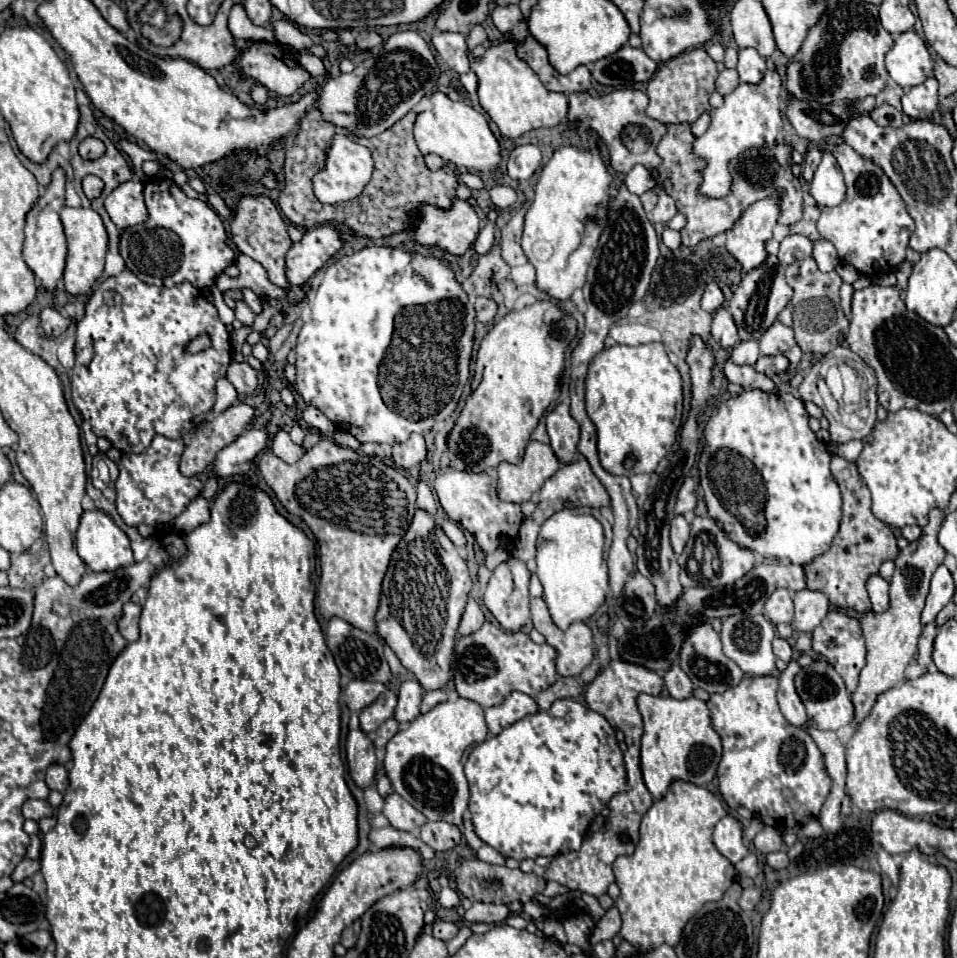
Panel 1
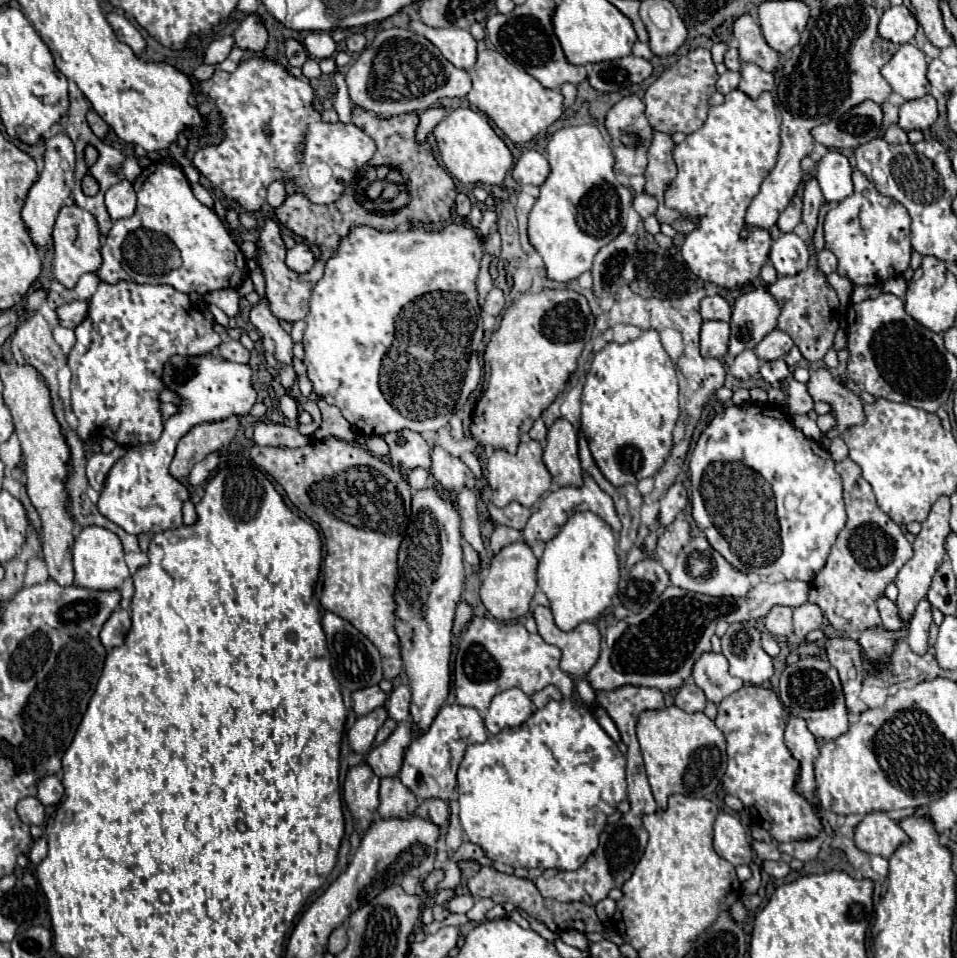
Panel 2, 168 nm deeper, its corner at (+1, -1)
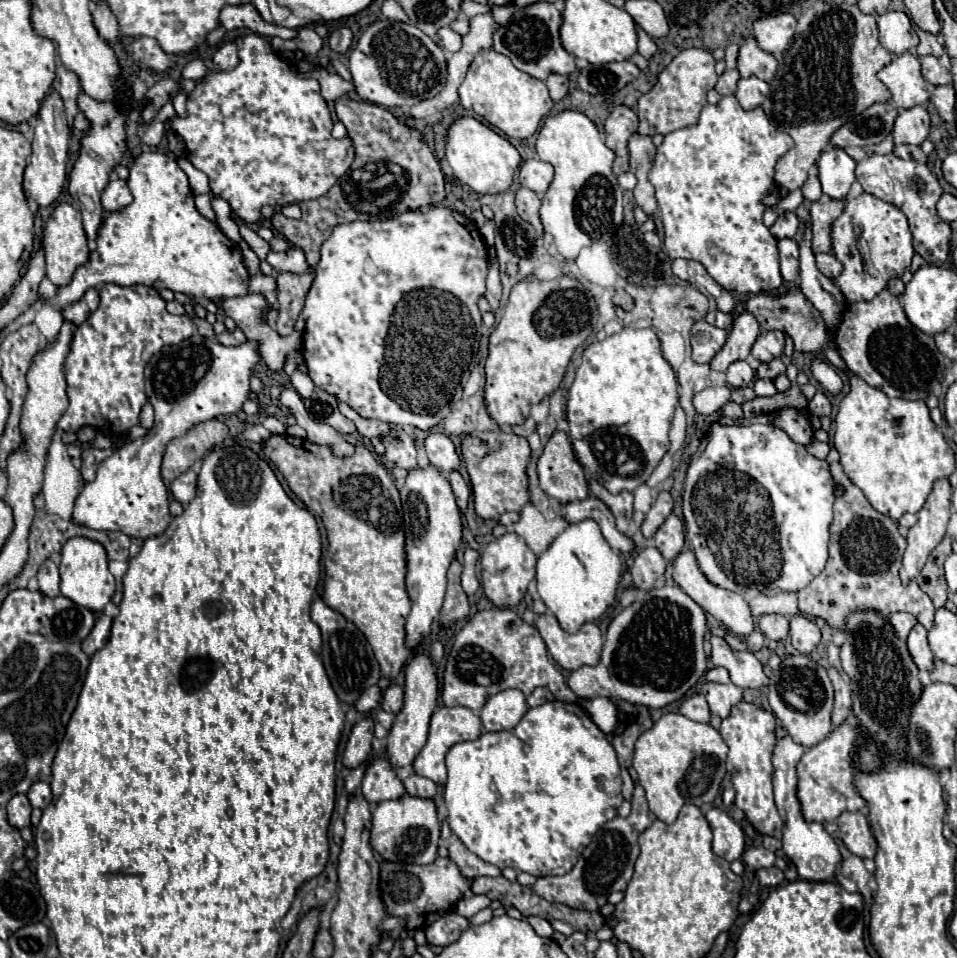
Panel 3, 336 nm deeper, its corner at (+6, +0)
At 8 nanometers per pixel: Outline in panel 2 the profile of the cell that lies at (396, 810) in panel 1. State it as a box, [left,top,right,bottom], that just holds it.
[377,776,417,820]

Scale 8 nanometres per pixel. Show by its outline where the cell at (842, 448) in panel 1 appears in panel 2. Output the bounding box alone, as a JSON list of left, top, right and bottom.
[829,438,849,462]

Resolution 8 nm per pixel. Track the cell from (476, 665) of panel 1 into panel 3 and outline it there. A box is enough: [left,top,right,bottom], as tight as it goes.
[442,611,578,713]

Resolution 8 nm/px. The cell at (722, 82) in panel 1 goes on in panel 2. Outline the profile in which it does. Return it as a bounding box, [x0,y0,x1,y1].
[717,70,741,94]

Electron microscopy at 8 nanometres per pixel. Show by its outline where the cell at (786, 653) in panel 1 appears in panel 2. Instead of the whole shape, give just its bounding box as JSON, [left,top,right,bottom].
[763,632,779,658]

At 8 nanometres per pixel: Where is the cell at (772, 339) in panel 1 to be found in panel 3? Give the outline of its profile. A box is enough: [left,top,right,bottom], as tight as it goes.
[752,331,784,363]

